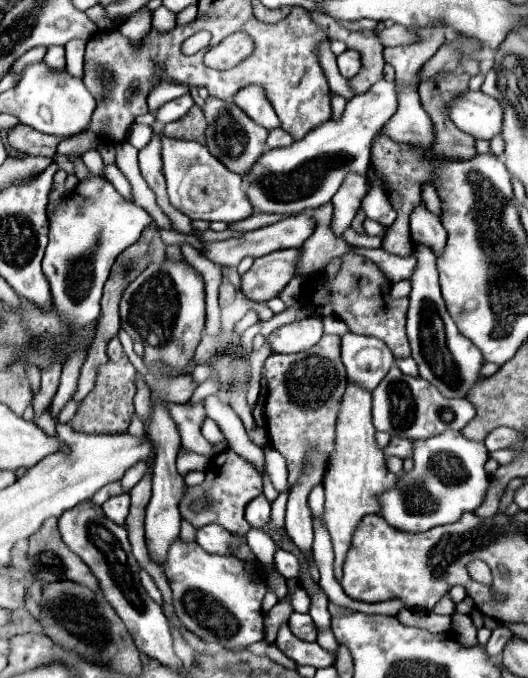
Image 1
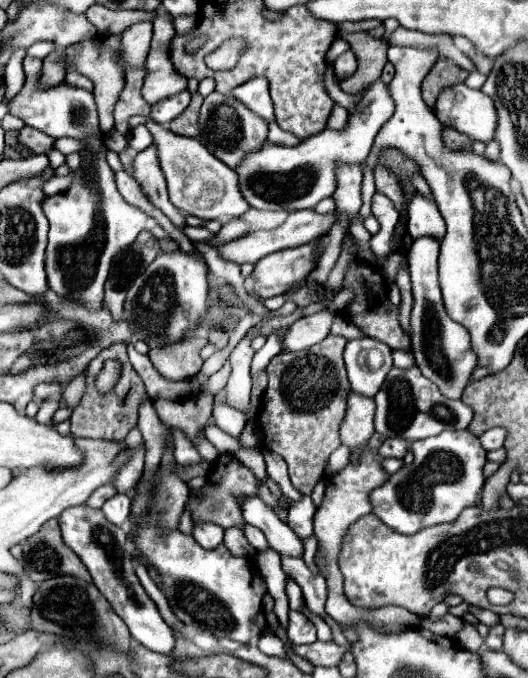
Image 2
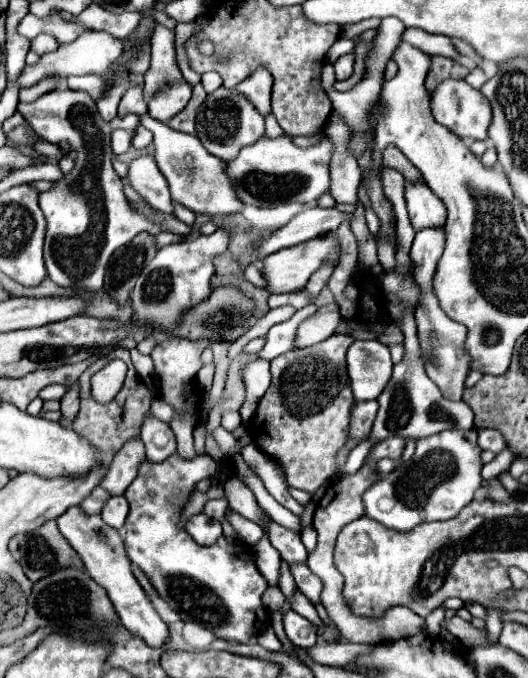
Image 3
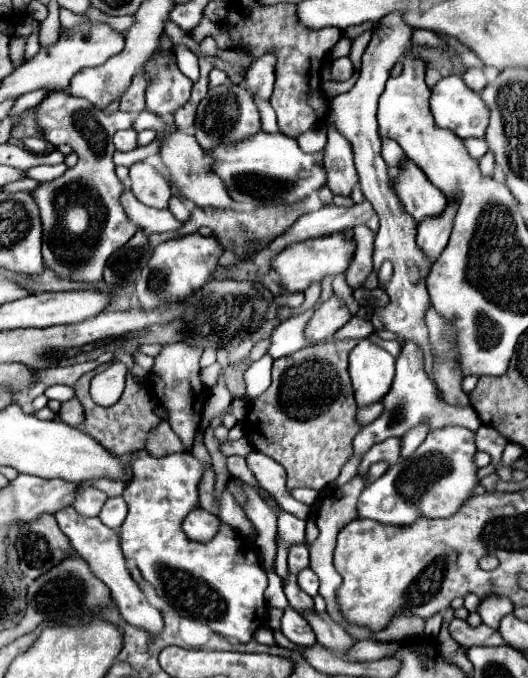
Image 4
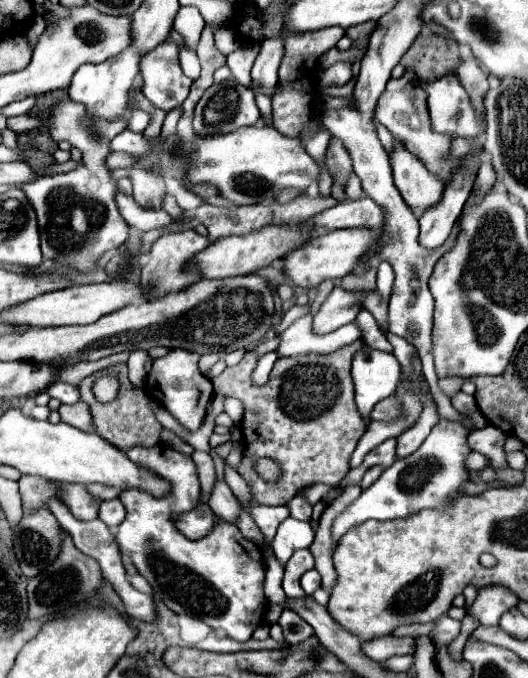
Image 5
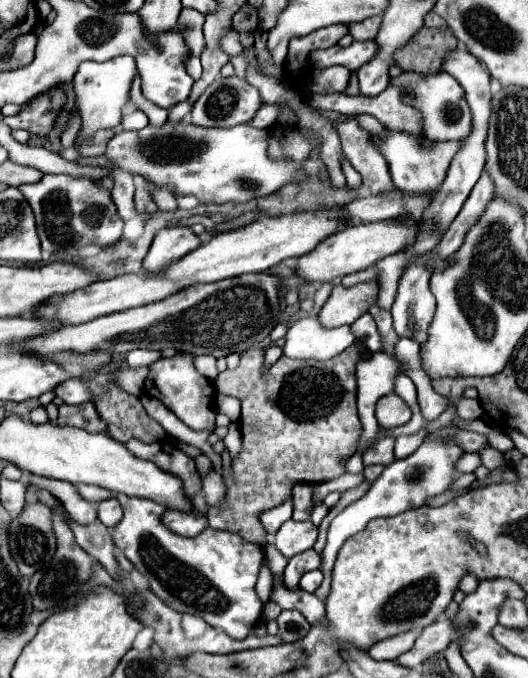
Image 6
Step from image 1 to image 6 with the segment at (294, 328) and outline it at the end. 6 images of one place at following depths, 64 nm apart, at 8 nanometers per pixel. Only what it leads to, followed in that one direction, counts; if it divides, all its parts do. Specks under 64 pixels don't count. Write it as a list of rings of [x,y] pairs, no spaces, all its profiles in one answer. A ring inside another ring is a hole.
[[[374,282],[358,284],[352,288],[334,286],[330,298],[322,306],[318,320],[324,324],[324,328],[338,328],[344,324],[352,324],[356,318],[360,318],[372,302],[376,302],[378,286]]]

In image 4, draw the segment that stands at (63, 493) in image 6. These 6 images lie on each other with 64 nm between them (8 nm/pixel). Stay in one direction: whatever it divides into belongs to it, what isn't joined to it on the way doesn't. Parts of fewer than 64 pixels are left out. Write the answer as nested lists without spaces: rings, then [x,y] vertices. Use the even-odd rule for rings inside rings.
[[[82,488],[78,490],[76,494],[76,500],[74,500],[74,508],[84,514],[84,516],[98,516],[102,506],[104,506],[104,500],[108,496],[104,492],[100,492],[98,488]]]

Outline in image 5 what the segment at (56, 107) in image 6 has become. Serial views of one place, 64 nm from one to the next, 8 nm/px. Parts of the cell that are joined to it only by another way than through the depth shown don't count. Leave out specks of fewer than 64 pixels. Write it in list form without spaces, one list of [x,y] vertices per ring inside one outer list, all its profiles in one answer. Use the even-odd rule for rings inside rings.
[[[24,114],[24,116],[14,116],[14,118],[8,118],[8,126],[20,126],[20,132],[26,132],[26,130],[32,130],[38,126],[38,120]]]

